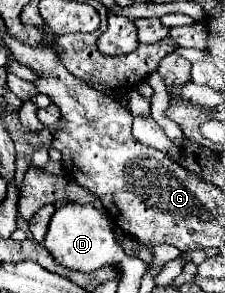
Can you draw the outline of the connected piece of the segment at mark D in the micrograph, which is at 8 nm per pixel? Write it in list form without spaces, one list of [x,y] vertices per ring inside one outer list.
[[[68,201],[54,211],[44,239],[44,247],[54,255],[58,263],[82,273],[96,271],[106,263],[118,265],[126,257],[124,249],[114,239],[112,221],[108,219],[108,215],[104,211],[98,211],[94,205],[80,205],[74,201]]]

